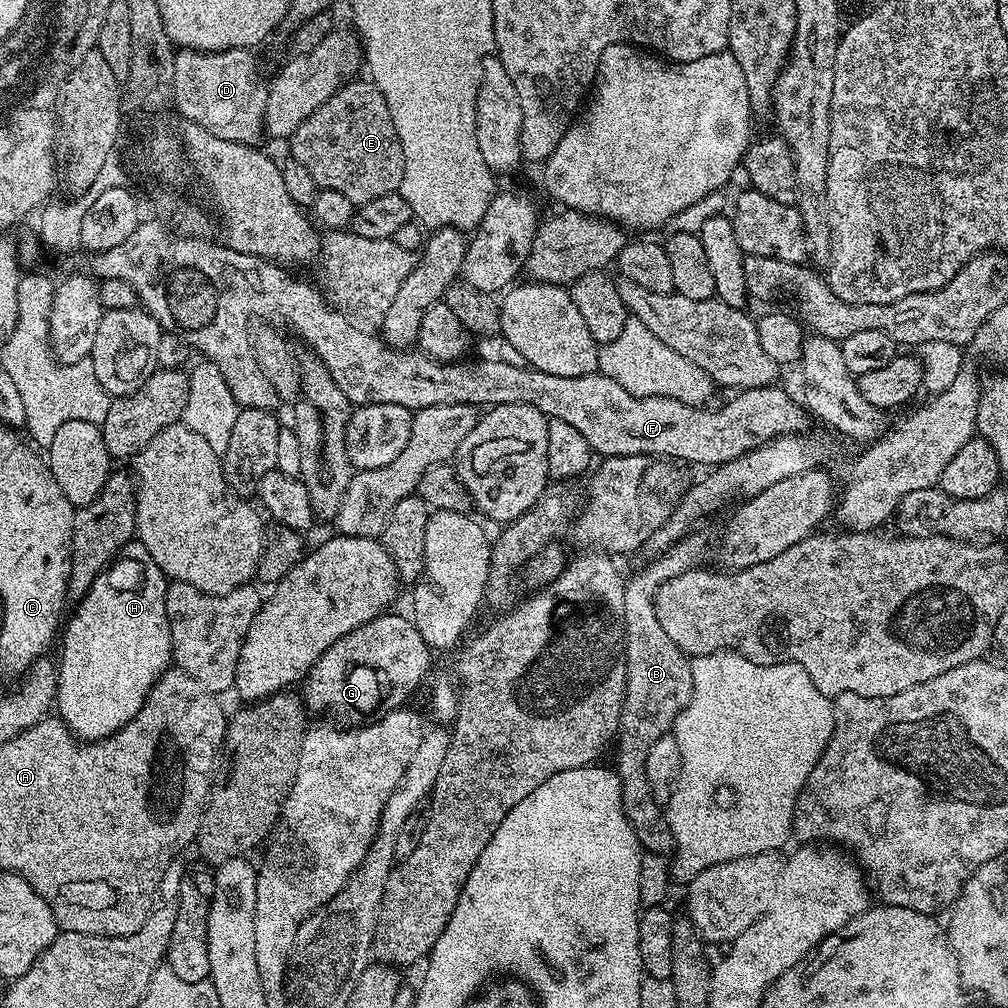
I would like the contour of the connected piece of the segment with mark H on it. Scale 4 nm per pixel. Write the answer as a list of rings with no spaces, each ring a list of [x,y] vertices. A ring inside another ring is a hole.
[[[129,542],[94,578],[94,586],[78,601],[80,609],[67,617],[62,628],[64,645],[58,659],[55,707],[64,725],[81,741],[104,740],[126,726],[140,713],[150,690],[173,663],[166,618],[169,583],[146,546]]]

